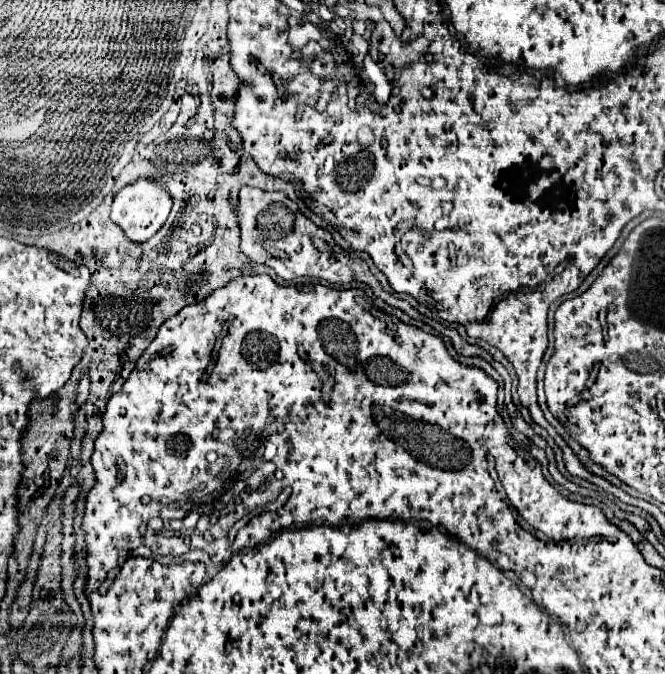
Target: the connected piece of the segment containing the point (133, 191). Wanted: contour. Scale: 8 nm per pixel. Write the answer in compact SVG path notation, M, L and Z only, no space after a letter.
M140 177L136 183L126 185L116 193L110 219L124 229L128 239L132 239L136 243L144 243L164 225L164 221L170 213L170 207L172 207L172 199L168 197L168 193L156 181Z

